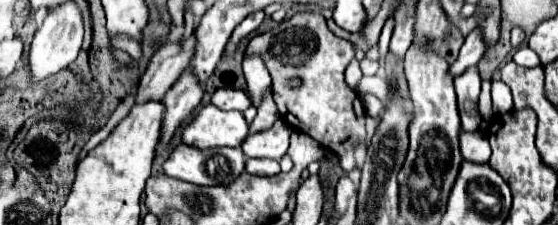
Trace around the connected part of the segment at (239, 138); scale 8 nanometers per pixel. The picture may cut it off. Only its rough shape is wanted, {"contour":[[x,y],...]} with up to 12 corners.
{"contour":[[204,105],[182,141],[200,149],[238,147],[248,135],[240,111]]}

